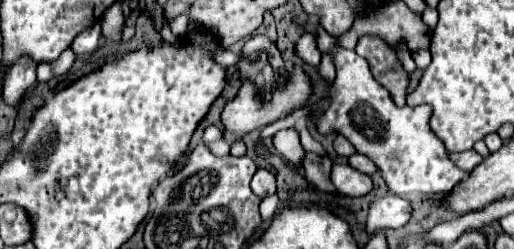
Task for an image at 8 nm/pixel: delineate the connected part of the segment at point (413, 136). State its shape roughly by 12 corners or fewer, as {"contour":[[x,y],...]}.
{"contour":[[356,51],[336,61],[332,105],[310,117],[378,163],[396,195],[450,193],[468,173],[430,131],[432,109],[396,107]]}

